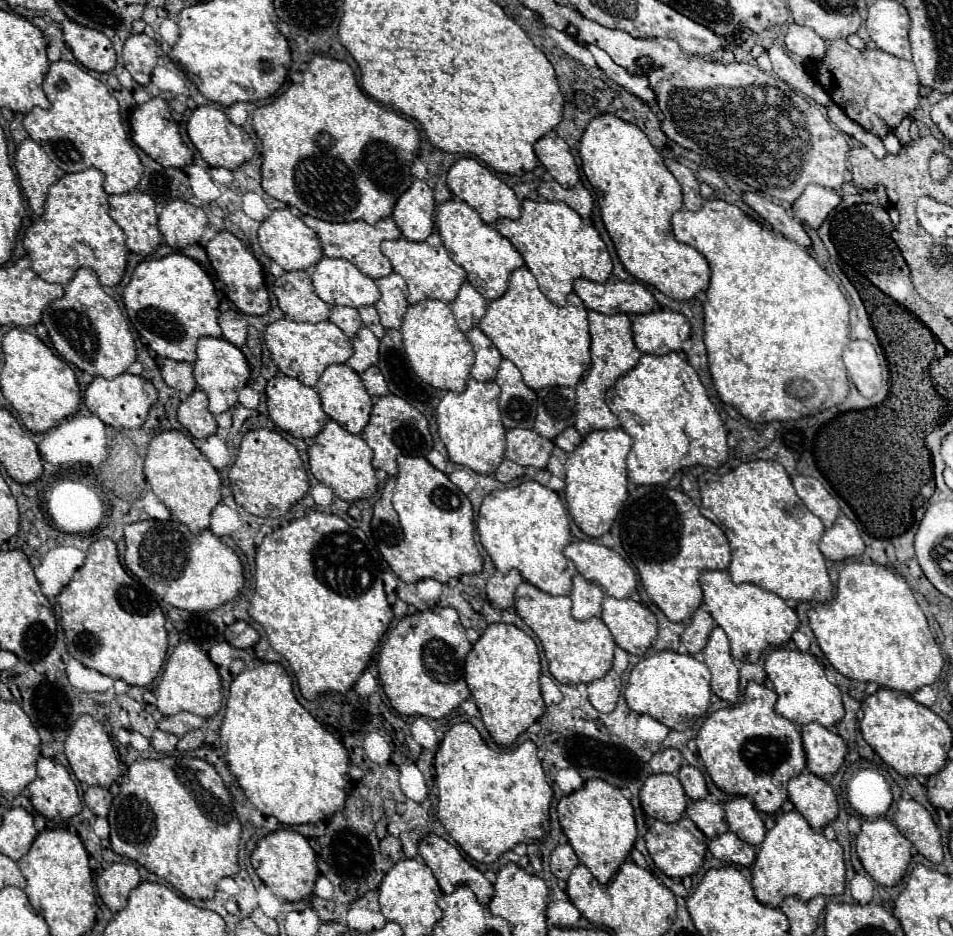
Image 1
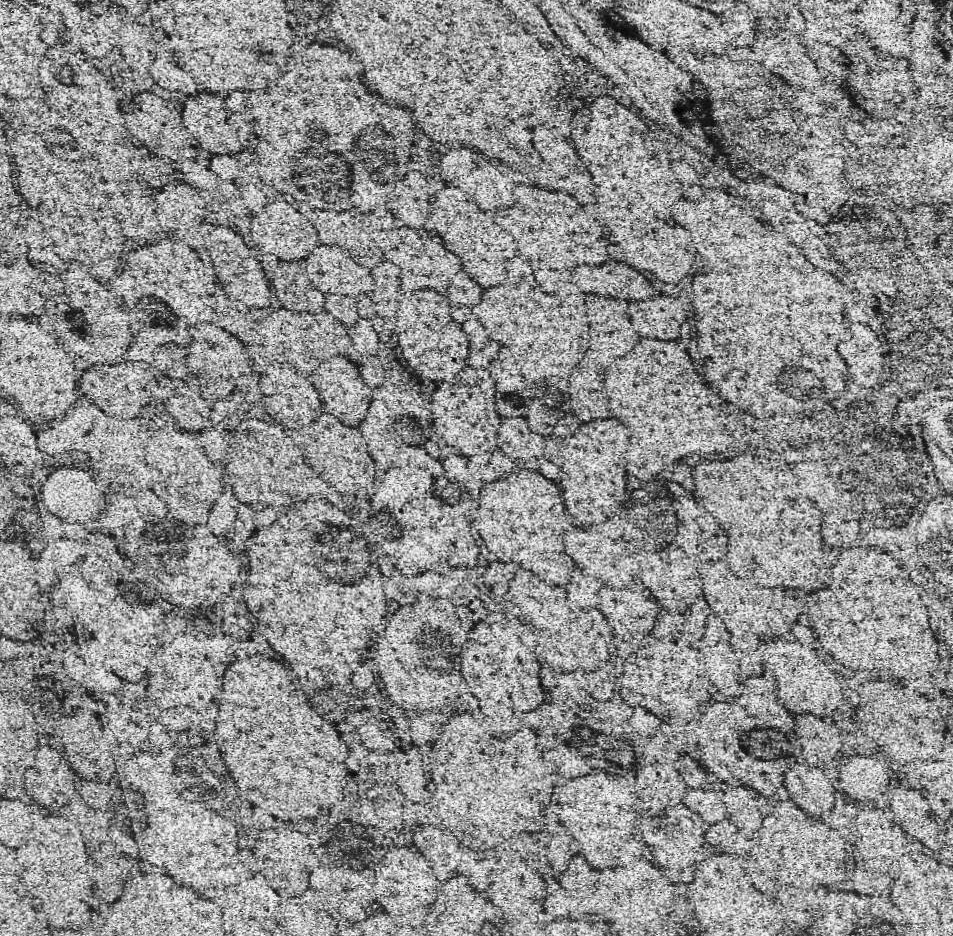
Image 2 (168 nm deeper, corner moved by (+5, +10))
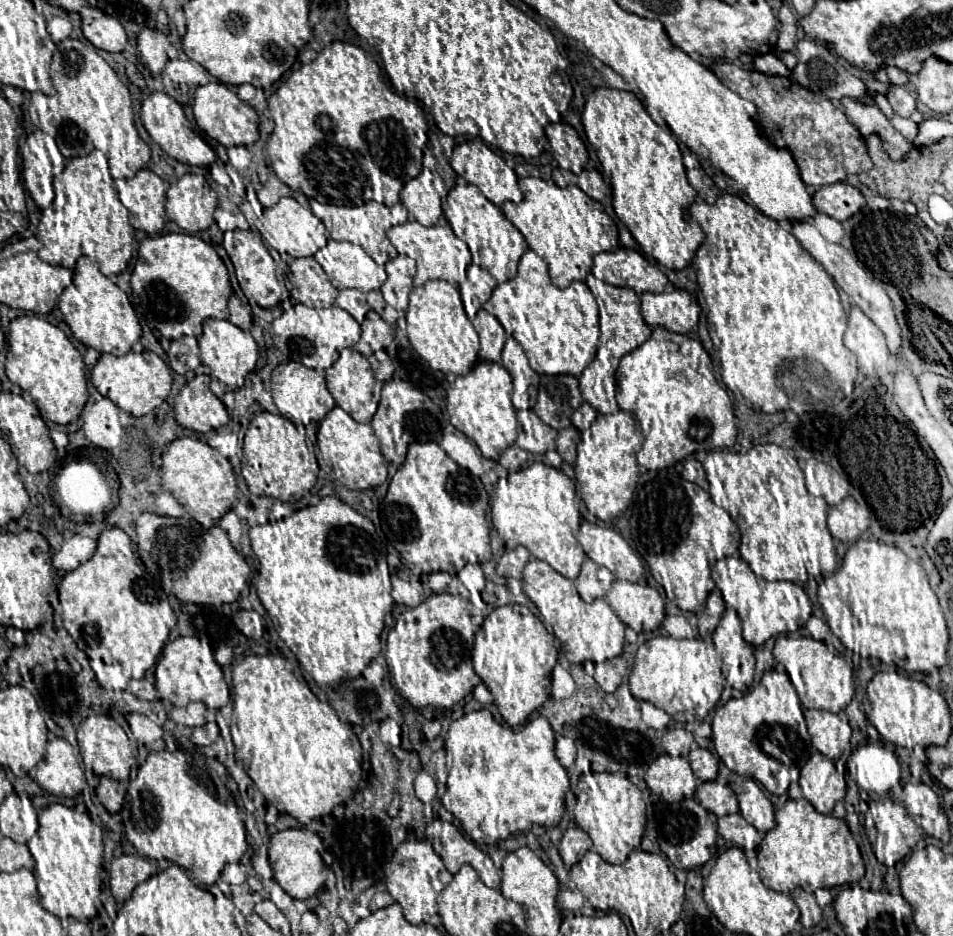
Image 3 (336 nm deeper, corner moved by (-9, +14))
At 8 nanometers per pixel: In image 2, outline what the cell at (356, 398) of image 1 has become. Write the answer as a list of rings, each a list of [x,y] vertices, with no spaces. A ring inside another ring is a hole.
[[[338,355],[338,357],[330,357],[326,359],[320,369],[316,369],[316,373],[312,373],[310,381],[314,383],[314,387],[318,389],[320,393],[320,399],[322,399],[322,405],[324,409],[336,417],[340,423],[344,423],[346,427],[358,427],[360,421],[366,417],[366,411],[370,407],[370,389],[358,379],[358,371],[356,371],[356,365],[344,357],[344,355]]]

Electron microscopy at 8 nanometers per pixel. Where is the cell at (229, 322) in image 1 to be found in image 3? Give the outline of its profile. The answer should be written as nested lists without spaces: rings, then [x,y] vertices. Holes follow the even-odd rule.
[[[232,295],[228,299],[228,309],[230,309],[230,321],[234,325],[238,325],[244,331],[250,331],[252,329],[252,311],[250,311],[248,301]]]

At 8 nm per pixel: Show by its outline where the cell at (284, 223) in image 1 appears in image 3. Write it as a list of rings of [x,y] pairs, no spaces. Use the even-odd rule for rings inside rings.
[[[282,197],[274,207],[264,209],[262,215],[262,225],[266,231],[274,237],[274,241],[268,241],[280,255],[288,254],[295,258],[312,257],[318,249],[322,249],[328,241],[326,237],[326,227],[324,223],[306,207],[302,207],[296,199],[292,197]]]

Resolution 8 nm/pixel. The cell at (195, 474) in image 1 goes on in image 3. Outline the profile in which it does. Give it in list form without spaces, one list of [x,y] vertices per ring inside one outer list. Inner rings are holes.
[[[198,437],[174,439],[162,453],[162,461],[162,485],[178,499],[176,501],[168,491],[162,491],[156,497],[156,507],[162,515],[182,517],[186,509],[186,513],[192,515],[204,529],[210,529],[228,509],[232,509],[236,501],[234,469],[230,461],[214,451],[208,443],[200,441]]]

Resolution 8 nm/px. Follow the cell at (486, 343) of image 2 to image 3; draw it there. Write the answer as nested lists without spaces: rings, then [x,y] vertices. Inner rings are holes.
[[[480,309],[472,323],[474,323],[474,329],[480,335],[480,345],[482,345],[480,353],[478,353],[480,359],[500,363],[502,349],[504,349],[504,343],[506,343],[506,331],[500,325],[500,321],[494,315]]]

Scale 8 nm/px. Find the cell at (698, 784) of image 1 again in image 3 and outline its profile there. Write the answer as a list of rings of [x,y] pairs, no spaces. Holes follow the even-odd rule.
[[[696,747],[696,749],[690,751],[688,759],[690,759],[694,775],[700,781],[714,781],[716,779],[716,775],[718,775],[718,759],[708,749]]]

